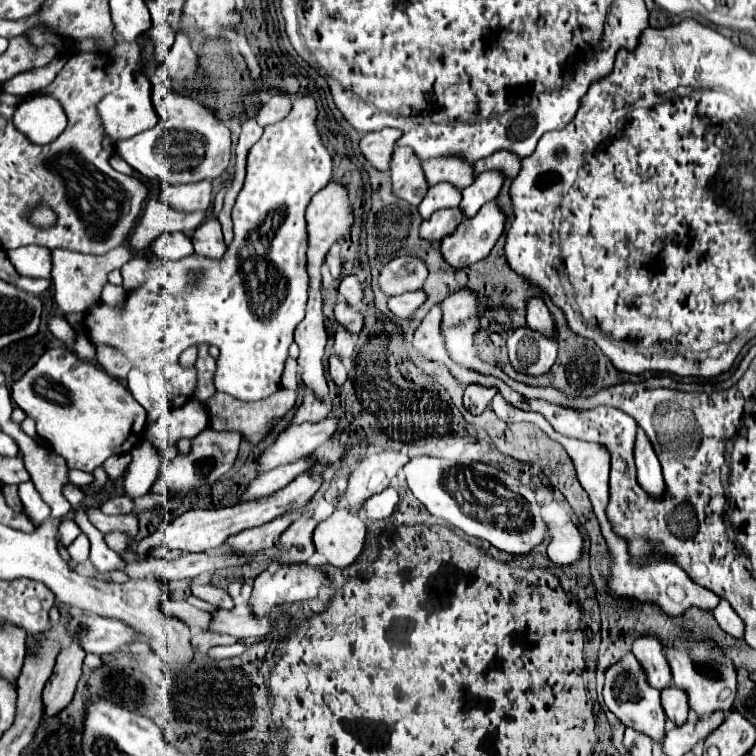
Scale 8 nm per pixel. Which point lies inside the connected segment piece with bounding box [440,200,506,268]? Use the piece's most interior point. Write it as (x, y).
(475, 237)

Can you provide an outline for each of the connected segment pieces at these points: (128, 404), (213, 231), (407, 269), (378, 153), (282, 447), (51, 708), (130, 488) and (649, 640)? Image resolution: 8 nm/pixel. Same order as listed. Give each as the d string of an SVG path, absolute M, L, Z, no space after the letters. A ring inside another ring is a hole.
M68 348L46 350L38 362L18 382L14 382L12 398L16 406L20 406L26 416L36 422L38 436L66 460L68 468L84 472L94 472L106 458L122 454L122 450L132 450L140 442L138 436L146 426L146 410L134 400L130 390L120 380L106 374L100 366L80 360Z
M208 218L198 226L198 230L192 234L192 244L196 254L204 254L208 258L220 258L226 250L224 238L222 238L222 228L216 218Z
M400 256L390 260L378 276L378 286L386 296L396 296L404 292L414 292L422 288L424 280L428 276L428 270L420 258L412 256Z
M384 128L378 132L368 132L360 140L360 152L362 156L376 168L376 170L388 170L390 156L394 152L396 140L402 132L396 128Z
M326 418L322 422L306 422L294 424L282 430L274 444L266 448L258 458L258 474L272 470L276 466L284 466L284 462L294 462L294 458L302 458L314 452L320 444L330 440L338 428L338 418Z
M76 638L72 640L72 644L68 648L60 650L60 654L56 658L54 674L50 676L50 680L46 682L44 692L42 692L42 700L46 702L46 714L42 716L42 720L54 718L54 714L58 714L58 710L62 710L62 708L66 708L66 704L70 704L76 684L82 674L84 654L86 652L80 650Z
M140 442L130 452L130 456L132 456L132 460L124 474L124 494L128 498L138 498L138 496L144 496L150 492L150 486L158 478L164 456L150 442Z
M642 636L634 640L632 654L638 658L642 670L646 670L646 680L650 686L664 690L666 686L672 686L672 672L670 664L666 662L666 656L662 652L662 644L656 636Z

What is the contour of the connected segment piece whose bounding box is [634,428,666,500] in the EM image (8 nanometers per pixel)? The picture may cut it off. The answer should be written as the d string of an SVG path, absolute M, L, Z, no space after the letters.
M638 428L634 458L636 458L636 468L638 468L638 484L642 486L642 490L648 492L656 500L664 498L666 482L660 470L660 462L642 428Z

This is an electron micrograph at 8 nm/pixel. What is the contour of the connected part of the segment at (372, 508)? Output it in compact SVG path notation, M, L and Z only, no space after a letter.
M386 488L384 492L374 494L374 498L368 498L362 510L366 510L366 518L382 520L382 518L390 518L392 512L398 508L398 504L400 504L398 492L394 488Z

